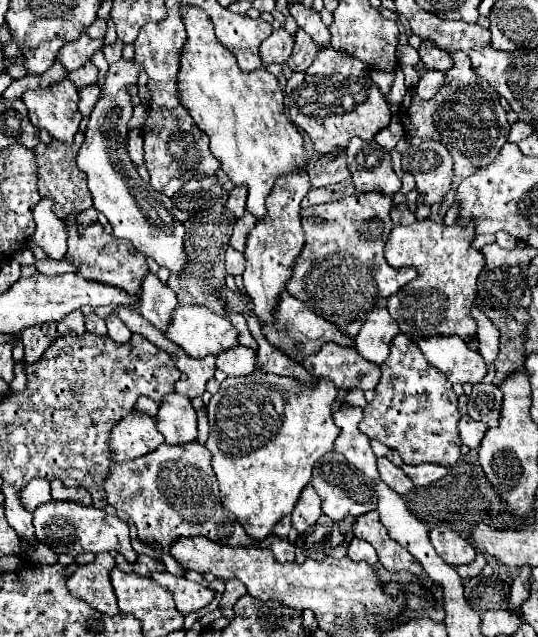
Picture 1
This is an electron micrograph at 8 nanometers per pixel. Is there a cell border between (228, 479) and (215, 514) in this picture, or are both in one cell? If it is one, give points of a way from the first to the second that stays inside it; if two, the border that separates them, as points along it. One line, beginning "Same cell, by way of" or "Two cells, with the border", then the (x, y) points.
Two cells, with the border (205, 444), (212, 455), (212, 468), (216, 473), (224, 510), (236, 516), (238, 522), (244, 527), (246, 534), (251, 539), (262, 541), (272, 533)

